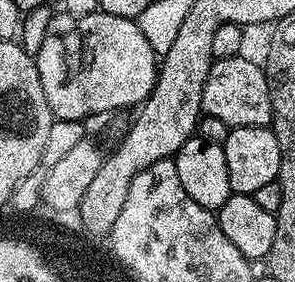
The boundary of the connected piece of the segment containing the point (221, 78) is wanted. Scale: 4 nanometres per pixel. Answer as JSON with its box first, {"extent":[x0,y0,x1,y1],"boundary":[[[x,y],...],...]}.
{"extent":[202,54,274,129],"boundary":[[[246,54],[214,60],[204,82],[202,111],[212,118],[220,118],[220,122],[227,124],[230,129],[244,126],[267,127],[273,121],[274,111],[265,67],[259,61],[257,64],[256,61],[249,60]]]}

